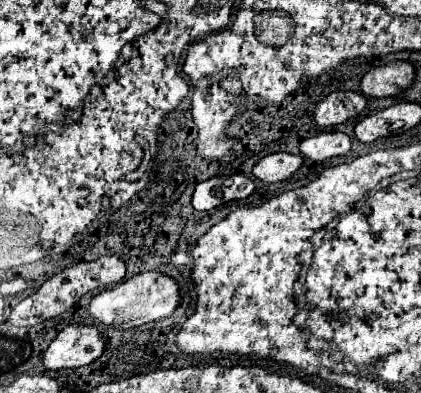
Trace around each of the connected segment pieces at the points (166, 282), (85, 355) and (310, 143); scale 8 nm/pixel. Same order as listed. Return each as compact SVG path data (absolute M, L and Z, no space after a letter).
M141 272L95 296L89 304L89 316L97 320L97 324L101 326L113 326L119 330L126 330L171 316L171 312L179 306L179 302L181 302L181 296L179 296L177 280L161 272Z
M71 324L49 344L43 364L47 370L81 368L97 360L107 346L107 338L95 326Z
M323 132L301 142L301 154L313 162L323 162L327 158L347 154L349 150L351 138L343 132Z

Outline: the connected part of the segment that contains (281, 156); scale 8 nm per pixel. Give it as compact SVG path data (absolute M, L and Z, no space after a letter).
M277 152L277 154L269 154L261 162L257 162L253 168L253 174L255 174L255 178L271 184L271 182L289 180L301 166L303 166L301 156Z

